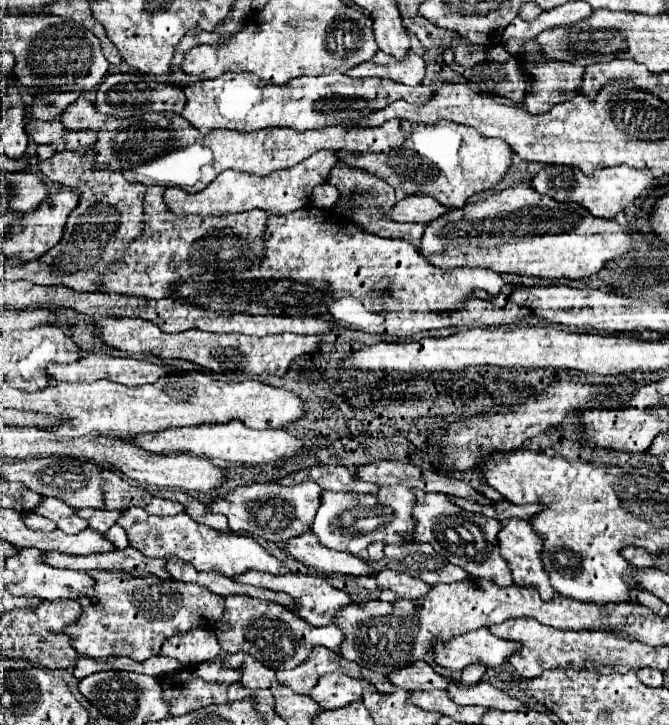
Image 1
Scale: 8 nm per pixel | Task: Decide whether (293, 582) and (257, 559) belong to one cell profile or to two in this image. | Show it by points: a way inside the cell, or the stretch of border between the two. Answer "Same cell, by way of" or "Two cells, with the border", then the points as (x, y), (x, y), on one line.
Two cells, with the border (233, 578), (235, 575), (243, 574), (248, 570), (259, 570), (260, 572), (269, 572), (270, 574), (283, 575), (287, 574), (289, 571)

